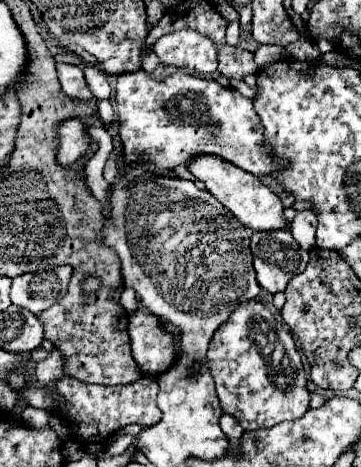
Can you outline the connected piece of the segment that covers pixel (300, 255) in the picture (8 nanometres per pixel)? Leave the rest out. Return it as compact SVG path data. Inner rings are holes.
M277 229L277 231L255 231L251 237L251 251L253 251L253 263L257 271L257 281L263 289L267 289L271 295L283 291L287 283L305 269L309 261L309 253L297 245L289 229Z

